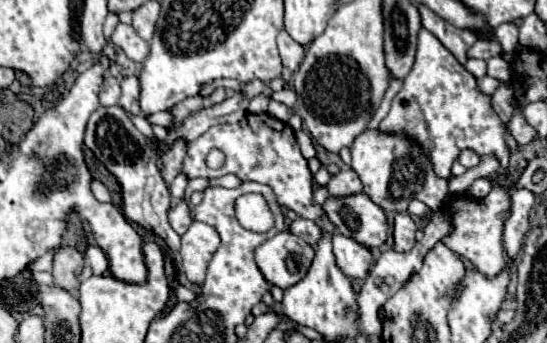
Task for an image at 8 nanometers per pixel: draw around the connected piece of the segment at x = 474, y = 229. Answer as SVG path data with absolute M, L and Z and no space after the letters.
M496 186L490 190L490 194L482 200L474 200L468 194L462 196L450 196L448 206L452 208L452 238L444 238L444 244L454 250L456 254L468 258L468 262L478 268L484 276L498 274L504 266L504 252L502 252L502 230L504 220L510 212L510 190L504 186Z

